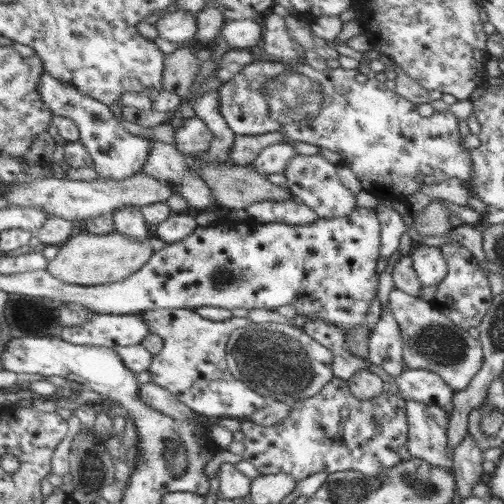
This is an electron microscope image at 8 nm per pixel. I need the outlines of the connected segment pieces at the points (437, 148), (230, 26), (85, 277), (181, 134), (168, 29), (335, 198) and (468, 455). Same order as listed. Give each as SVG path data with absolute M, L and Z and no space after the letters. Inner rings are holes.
M304 59L290 63L254 61L219 86L218 110L235 135L254 136L280 131L286 133L289 141L308 142L336 152L340 156L339 163L350 168L362 188L378 200L408 198L424 185L438 184L452 177L460 179L468 188L470 200L477 200L470 190L472 160L462 148L458 119L452 112L435 110L430 117L421 116L416 104L386 88L376 77L370 76L368 82L358 82L355 79L358 73L361 73L358 68L340 66L320 72L310 68Z
M238 19L223 23L222 36L230 49L248 50L262 38L262 28L253 20Z
M118 232L107 236L80 234L62 244L60 248L47 270L59 280L83 286L100 286L127 280L142 271L156 254L149 240L136 241Z
M195 115L184 120L182 125L175 130L175 139L180 152L189 157L196 152L208 150L214 136L208 130L208 126Z
M182 10L165 14L155 24L159 36L181 46L196 35L196 14Z
M296 154L284 170L284 176L292 195L308 206L320 219L336 219L349 216L357 208L356 196L340 182L337 165L322 155Z
M470 434L453 450L453 474L455 484L458 487L458 496L464 500L472 495L472 489L487 478L482 469L482 450L476 446L476 442Z

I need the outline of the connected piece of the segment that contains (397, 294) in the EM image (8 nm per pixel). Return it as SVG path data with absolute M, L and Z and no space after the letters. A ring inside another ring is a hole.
M394 288L389 294L392 315L399 324L402 338L402 362L406 369L424 369L438 374L452 390L461 391L470 384L483 365L483 349L476 338L448 316L418 297Z

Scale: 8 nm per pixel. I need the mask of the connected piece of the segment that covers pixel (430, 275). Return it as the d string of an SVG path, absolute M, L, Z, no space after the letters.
M420 244L409 253L413 268L424 287L438 285L448 273L448 264L439 248Z

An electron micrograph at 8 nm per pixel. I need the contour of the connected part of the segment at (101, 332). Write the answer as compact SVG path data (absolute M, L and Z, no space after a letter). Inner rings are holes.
M142 313L131 315L94 315L90 321L84 321L80 325L74 327L66 327L62 329L63 340L76 345L110 347L116 349L117 346L135 346L142 344L152 333L150 323L146 321L146 317Z

